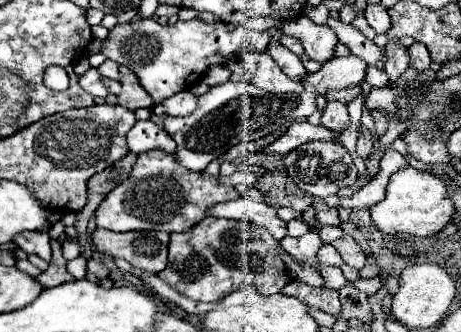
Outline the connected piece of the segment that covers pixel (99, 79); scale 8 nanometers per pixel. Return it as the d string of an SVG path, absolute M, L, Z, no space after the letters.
M89 69L89 71L79 79L79 85L81 85L85 91L89 91L91 95L95 95L95 97L105 99L105 97L109 95L107 85L103 83L103 75L101 75L97 69Z

